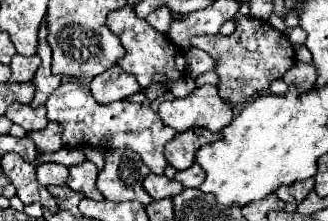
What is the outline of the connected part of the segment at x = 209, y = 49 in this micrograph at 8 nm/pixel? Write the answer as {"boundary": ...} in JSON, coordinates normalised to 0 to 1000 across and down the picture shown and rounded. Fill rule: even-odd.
{"boundary":[[[716,149],[698,158],[698,167],[686,167],[686,158],[643,158],[643,167],[607,158],[607,167],[582,176],[582,204],[601,213],[601,222],[619,222],[625,240],[637,240],[662,276],[662,312],[655,321],[674,348],[674,367],[662,385],[668,394],[668,430],[686,457],[698,457],[710,484],[729,484],[729,475],[741,475],[753,457],[771,457],[777,439],[814,421],[826,367],[863,348],[869,321],[899,285],[899,231],[893,231],[875,158],[869,158],[869,186],[759,186],[759,167],[735,167],[735,158],[716,158]]]}

